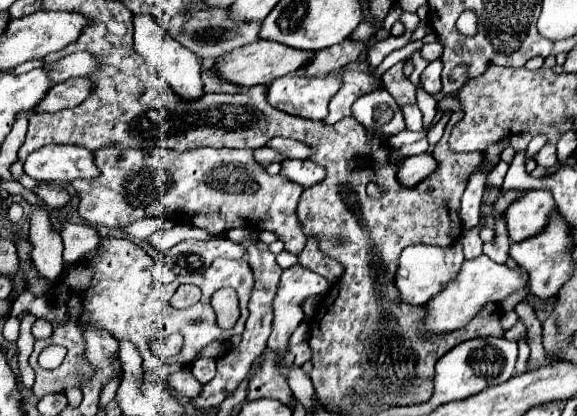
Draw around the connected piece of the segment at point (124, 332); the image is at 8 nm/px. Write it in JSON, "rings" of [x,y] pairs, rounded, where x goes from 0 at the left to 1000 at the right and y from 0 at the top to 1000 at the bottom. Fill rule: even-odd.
{"rings":[[[175,575],[175,599],[179,599],[179,608],[165,632],[158,632],[158,637],[133,632],[130,642],[127,637],[113,642],[109,666],[99,680],[102,700],[95,704],[95,724],[120,743],[123,767],[116,781],[95,786],[95,800],[85,815],[61,820],[61,839],[50,858],[50,877],[61,892],[57,945],[64,954],[75,954],[81,945],[99,945],[99,940],[109,940],[116,930],[137,930],[137,897],[151,901],[151,882],[144,882],[144,873],[137,873],[137,853],[144,853],[144,786],[147,781],[179,786],[179,791],[192,796],[196,805],[203,805],[206,815],[220,815],[220,820],[234,825],[244,858],[248,858],[251,892],[265,892],[276,882],[276,858],[265,853],[262,829],[258,829],[265,805],[314,800],[321,825],[317,825],[317,839],[300,858],[300,868],[334,873],[341,863],[345,844],[352,834],[359,834],[362,825],[369,825],[376,815],[400,815],[404,805],[421,800],[421,786],[428,772],[428,724],[432,724],[435,690],[438,690],[438,661],[435,661],[435,642],[432,642],[428,623],[373,623],[373,632],[362,642],[362,651],[355,651],[352,659],[341,654],[310,661],[296,685],[282,685],[265,666],[265,623],[244,594],[231,589],[227,579],[220,579],[220,575]],[[314,680],[341,685],[352,709],[348,709],[348,724],[341,733],[334,733],[331,743],[310,748],[310,743],[300,743],[293,733],[293,719],[300,714],[300,704],[307,700],[307,690]],[[383,690],[404,690],[411,700],[411,714],[414,714],[418,762],[407,776],[407,786],[397,796],[386,796],[376,786],[373,748],[366,738],[366,709]],[[85,829],[116,834],[113,868],[106,873],[106,882],[92,887],[92,892],[75,887],[64,873],[68,849]]]}

